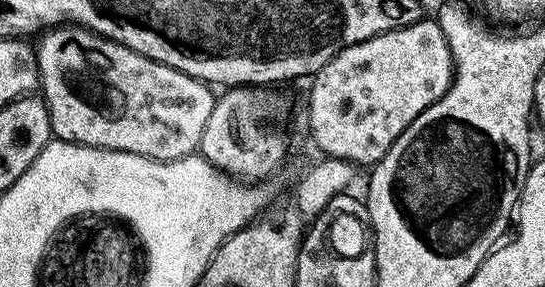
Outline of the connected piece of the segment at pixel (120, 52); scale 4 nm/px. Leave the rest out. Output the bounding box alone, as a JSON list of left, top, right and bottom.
[36,25,216,161]

